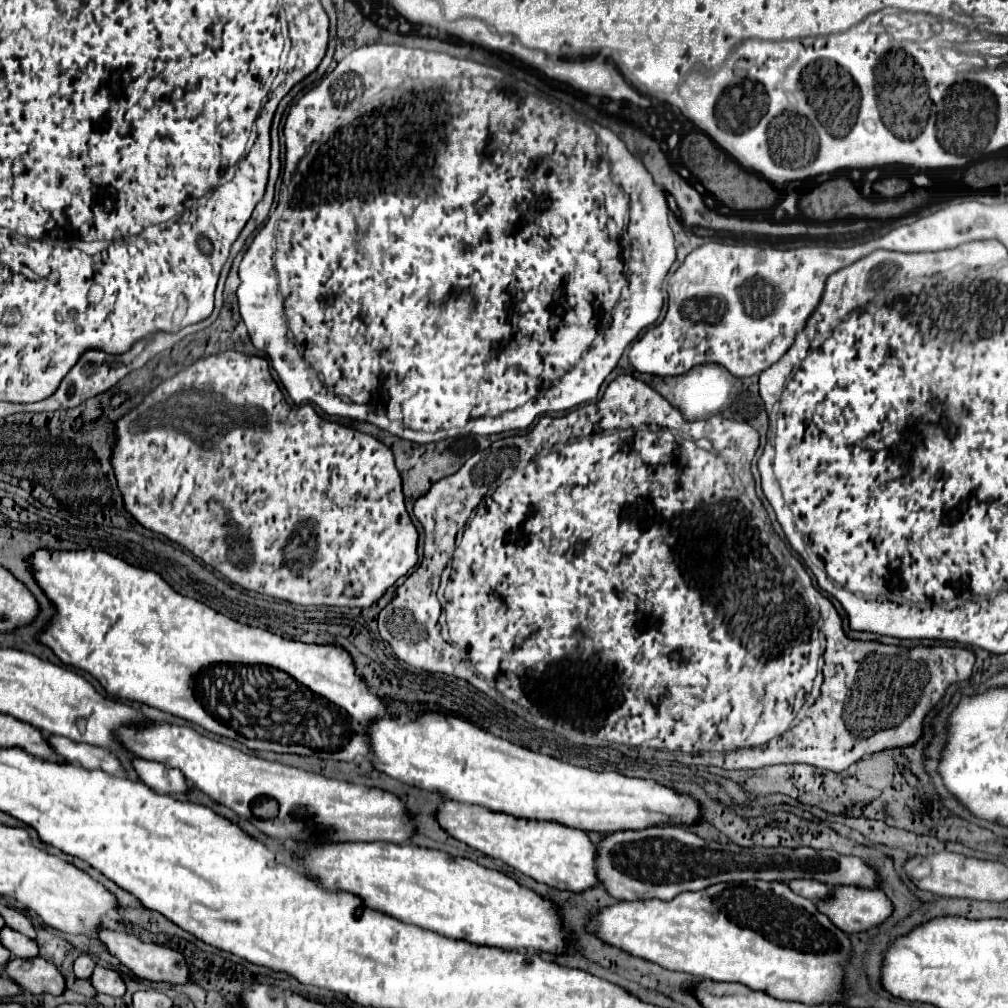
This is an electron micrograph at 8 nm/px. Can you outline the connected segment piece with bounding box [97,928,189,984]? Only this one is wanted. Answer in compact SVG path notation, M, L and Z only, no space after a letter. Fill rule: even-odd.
M97 928L97 938L105 944L109 954L117 956L117 960L123 966L127 966L137 978L155 980L155 982L161 980L161 982L169 982L169 984L189 982L189 968L185 964L183 954L177 952L177 950L171 950L167 946L157 946L157 944L151 944L151 942L143 942L129 932L117 932L117 930L109 930L109 928Z

